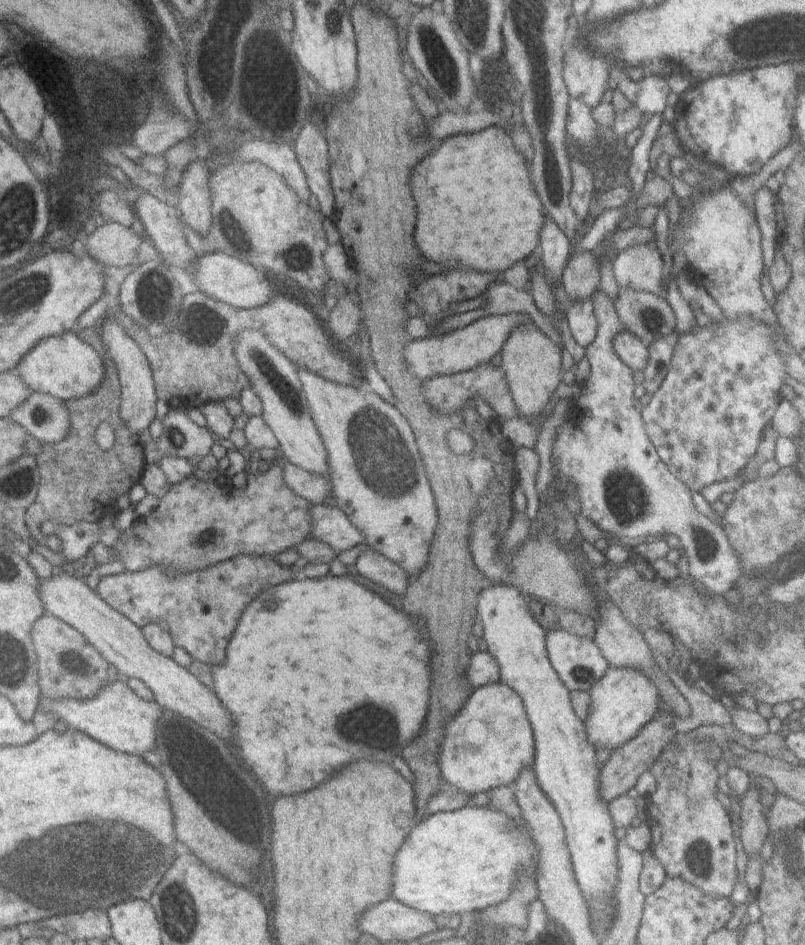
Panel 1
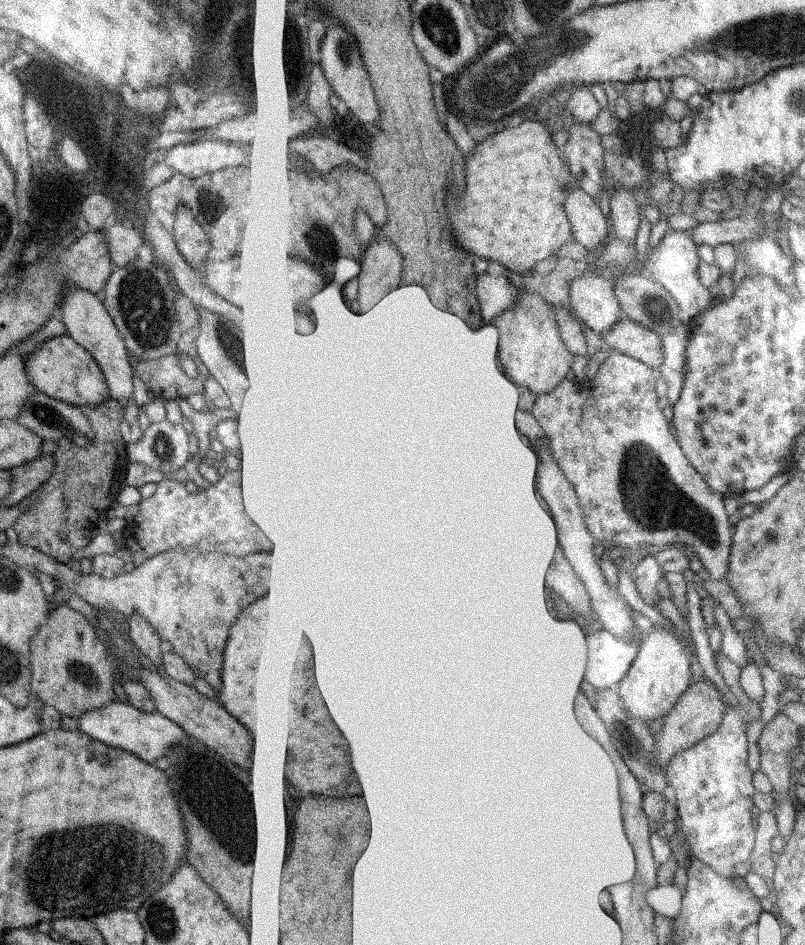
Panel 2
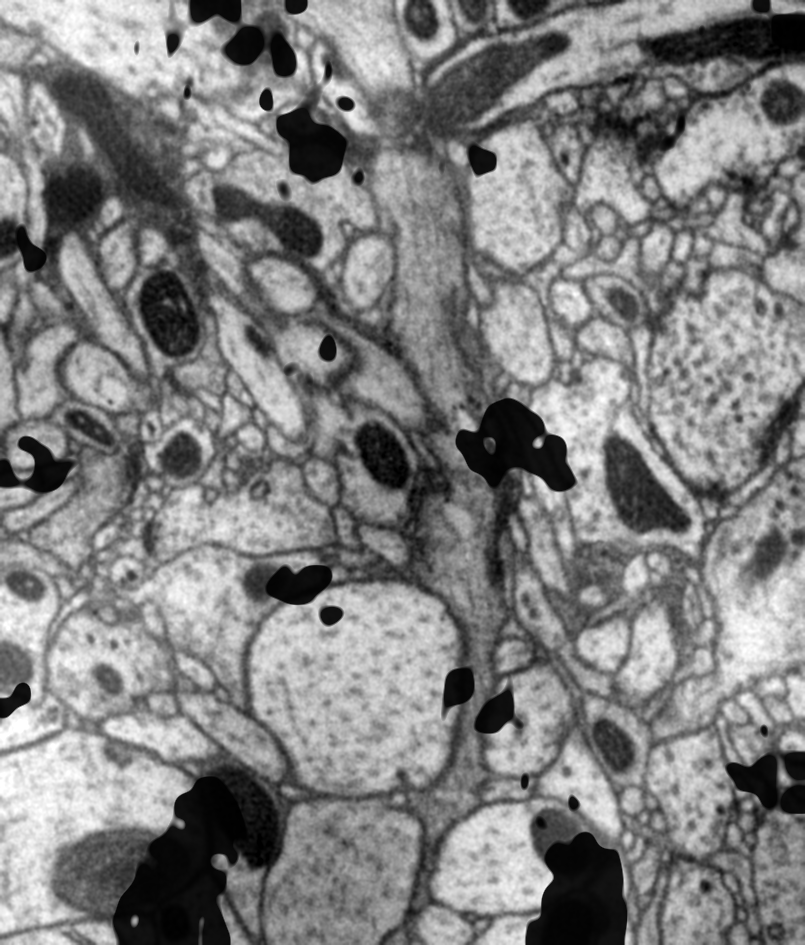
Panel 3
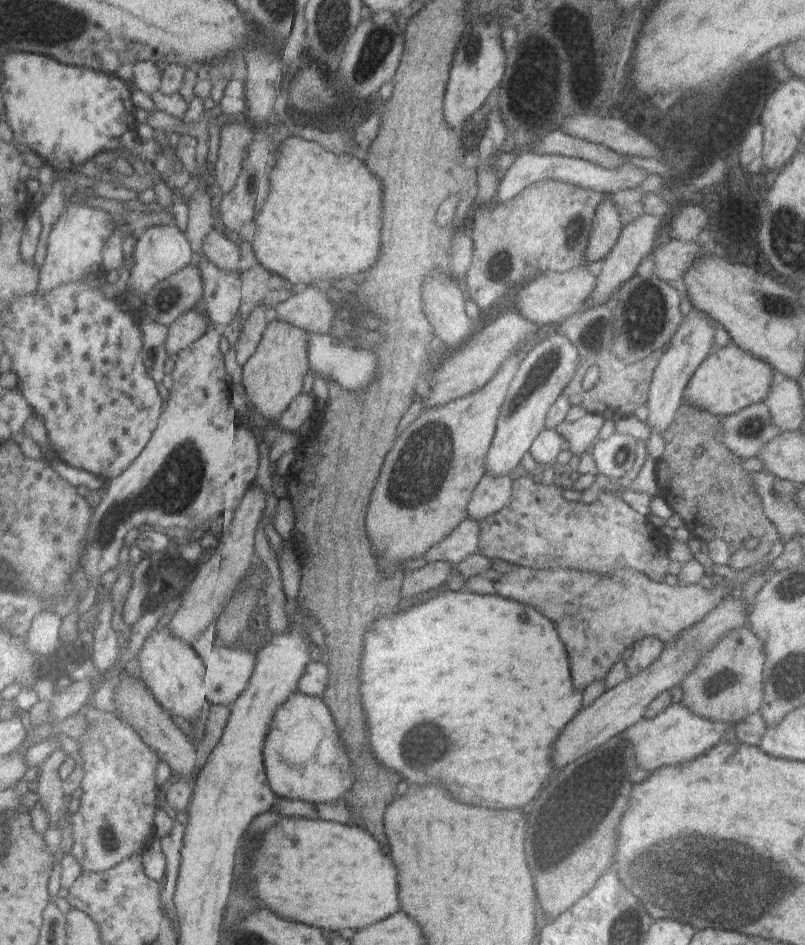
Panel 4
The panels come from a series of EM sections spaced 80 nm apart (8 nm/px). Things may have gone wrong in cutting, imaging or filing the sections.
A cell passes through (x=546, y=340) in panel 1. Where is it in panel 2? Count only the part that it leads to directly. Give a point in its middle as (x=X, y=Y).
(x=530, y=348)

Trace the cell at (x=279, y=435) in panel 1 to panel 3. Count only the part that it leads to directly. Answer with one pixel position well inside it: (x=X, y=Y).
(x=244, y=344)

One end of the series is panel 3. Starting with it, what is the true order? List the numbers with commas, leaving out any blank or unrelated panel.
3, 2, 4, 1

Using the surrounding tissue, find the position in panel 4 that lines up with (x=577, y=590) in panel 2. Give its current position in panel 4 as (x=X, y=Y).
(x=236, y=604)

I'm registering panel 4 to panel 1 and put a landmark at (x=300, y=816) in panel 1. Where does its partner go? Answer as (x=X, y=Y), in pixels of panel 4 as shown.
(x=502, y=830)

